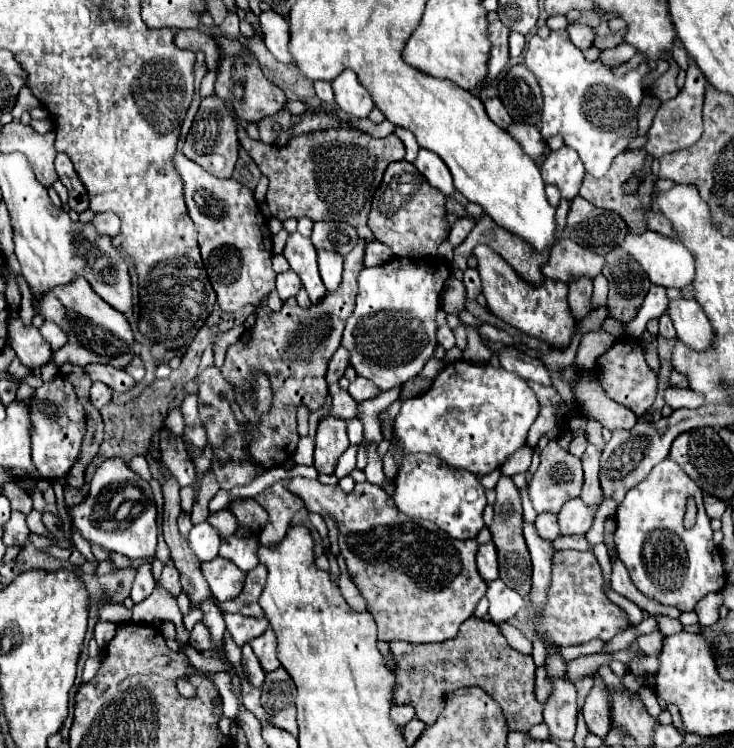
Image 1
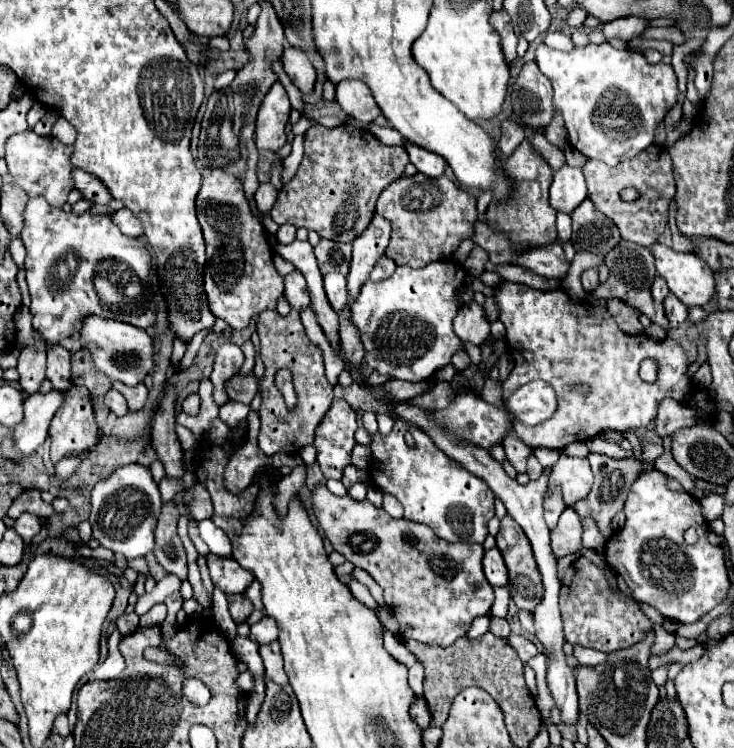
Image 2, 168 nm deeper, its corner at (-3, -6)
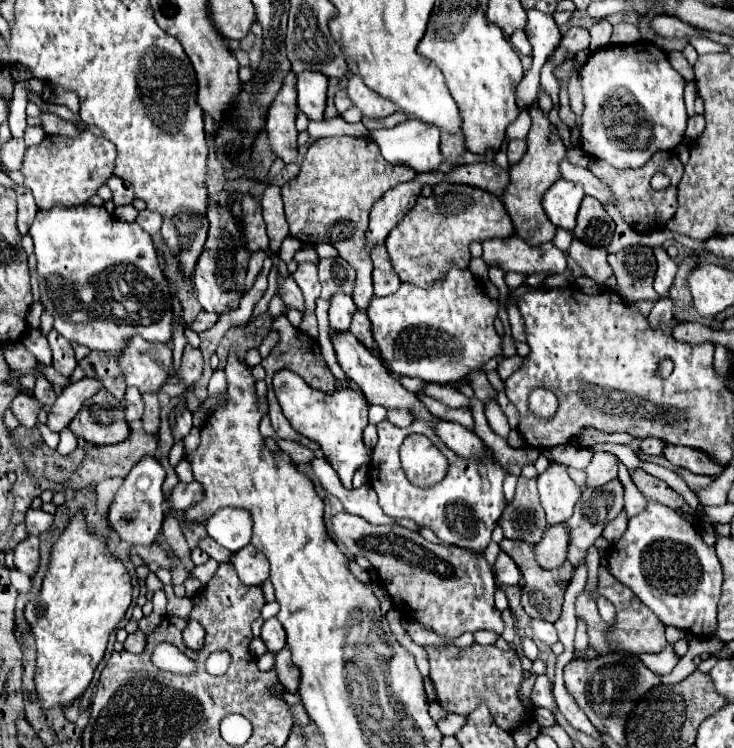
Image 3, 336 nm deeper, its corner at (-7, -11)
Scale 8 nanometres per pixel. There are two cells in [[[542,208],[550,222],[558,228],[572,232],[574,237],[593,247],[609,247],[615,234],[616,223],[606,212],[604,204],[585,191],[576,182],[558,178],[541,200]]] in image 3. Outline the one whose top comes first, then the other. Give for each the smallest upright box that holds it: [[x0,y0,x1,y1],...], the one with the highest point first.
[[541,178,585,232],[574,195,616,247]]

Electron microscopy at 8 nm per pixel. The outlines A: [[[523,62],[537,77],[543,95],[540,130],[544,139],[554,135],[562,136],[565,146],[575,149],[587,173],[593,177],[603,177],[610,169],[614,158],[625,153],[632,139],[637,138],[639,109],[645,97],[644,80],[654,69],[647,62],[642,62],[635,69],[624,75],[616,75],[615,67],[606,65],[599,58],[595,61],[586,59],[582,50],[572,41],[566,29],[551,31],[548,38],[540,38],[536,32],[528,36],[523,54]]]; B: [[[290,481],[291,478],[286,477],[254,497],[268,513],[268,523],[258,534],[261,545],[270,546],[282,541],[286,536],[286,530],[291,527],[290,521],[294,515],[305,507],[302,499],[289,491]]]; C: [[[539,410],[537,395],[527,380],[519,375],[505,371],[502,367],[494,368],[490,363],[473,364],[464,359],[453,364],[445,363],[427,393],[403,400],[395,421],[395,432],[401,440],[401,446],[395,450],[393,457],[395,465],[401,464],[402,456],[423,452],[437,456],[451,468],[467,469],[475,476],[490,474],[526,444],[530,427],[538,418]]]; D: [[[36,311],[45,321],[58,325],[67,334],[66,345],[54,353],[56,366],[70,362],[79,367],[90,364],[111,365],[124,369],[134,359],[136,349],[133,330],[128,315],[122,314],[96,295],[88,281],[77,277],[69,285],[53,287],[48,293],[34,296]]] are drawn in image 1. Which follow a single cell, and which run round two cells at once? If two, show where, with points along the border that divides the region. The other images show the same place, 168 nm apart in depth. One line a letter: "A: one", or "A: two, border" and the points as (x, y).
A: one
B: one
C: one
D: one

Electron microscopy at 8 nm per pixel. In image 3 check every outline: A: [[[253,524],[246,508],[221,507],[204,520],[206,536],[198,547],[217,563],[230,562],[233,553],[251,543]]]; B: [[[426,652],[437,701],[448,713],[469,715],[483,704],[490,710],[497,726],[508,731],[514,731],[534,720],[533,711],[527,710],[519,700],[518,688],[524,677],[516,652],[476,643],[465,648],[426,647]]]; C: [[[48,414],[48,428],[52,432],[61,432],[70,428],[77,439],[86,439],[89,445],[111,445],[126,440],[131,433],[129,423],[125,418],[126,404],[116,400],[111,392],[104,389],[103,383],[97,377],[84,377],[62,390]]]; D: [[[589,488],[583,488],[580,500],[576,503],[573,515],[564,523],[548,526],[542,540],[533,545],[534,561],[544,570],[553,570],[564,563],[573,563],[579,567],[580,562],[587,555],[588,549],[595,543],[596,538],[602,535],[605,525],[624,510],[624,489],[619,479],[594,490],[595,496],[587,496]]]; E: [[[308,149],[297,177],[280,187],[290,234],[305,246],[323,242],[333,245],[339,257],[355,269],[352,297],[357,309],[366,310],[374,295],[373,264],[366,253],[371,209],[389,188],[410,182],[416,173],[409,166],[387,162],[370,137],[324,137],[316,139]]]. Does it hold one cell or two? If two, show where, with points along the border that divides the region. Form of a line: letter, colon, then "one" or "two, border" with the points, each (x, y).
A: two, border (206, 535), (219, 544), (232, 553)
B: one
C: two, border (103, 389), (89, 397), (82, 404), (68, 426)
D: two, border (564, 522), (568, 531), (568, 545), (565, 553), (567, 561)
E: one

